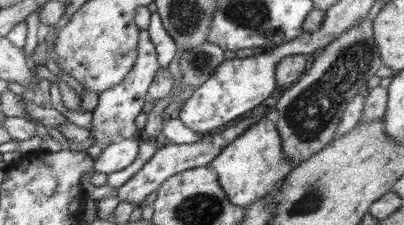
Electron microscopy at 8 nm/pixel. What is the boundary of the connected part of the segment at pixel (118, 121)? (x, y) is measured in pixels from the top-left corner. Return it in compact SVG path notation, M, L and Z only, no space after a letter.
M148 28L139 30L139 42L137 42L137 60L126 75L123 82L115 85L115 88L107 89L99 92L99 105L95 107L93 113L93 121L91 128L91 137L96 140L95 145L105 148L121 142L127 138L133 138L133 135L140 135L135 126L135 119L142 113L145 103L148 103L148 90L151 83L155 80L155 74L161 69L159 61L157 61L156 47L151 42Z

